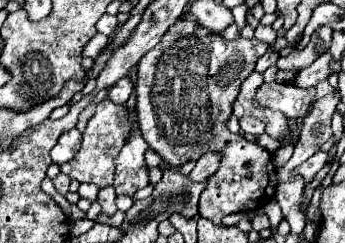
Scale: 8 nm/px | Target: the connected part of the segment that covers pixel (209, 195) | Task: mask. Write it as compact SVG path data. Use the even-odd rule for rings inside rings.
M177 20L163 34L159 44L149 50L137 64L137 122L149 148L153 148L169 166L181 166L185 162L197 160L205 152L217 152L221 156L221 166L213 176L207 178L207 186L201 192L199 200L199 214L203 218L209 218L213 224L221 224L221 218L233 212L263 208L275 194L277 170L273 164L273 156L257 142L245 140L241 134L233 134L227 128L233 102L239 96L239 86L255 70L255 62L265 52L267 44L257 38L237 38L229 42L219 34L203 30L203 26L199 26L197 22Z

